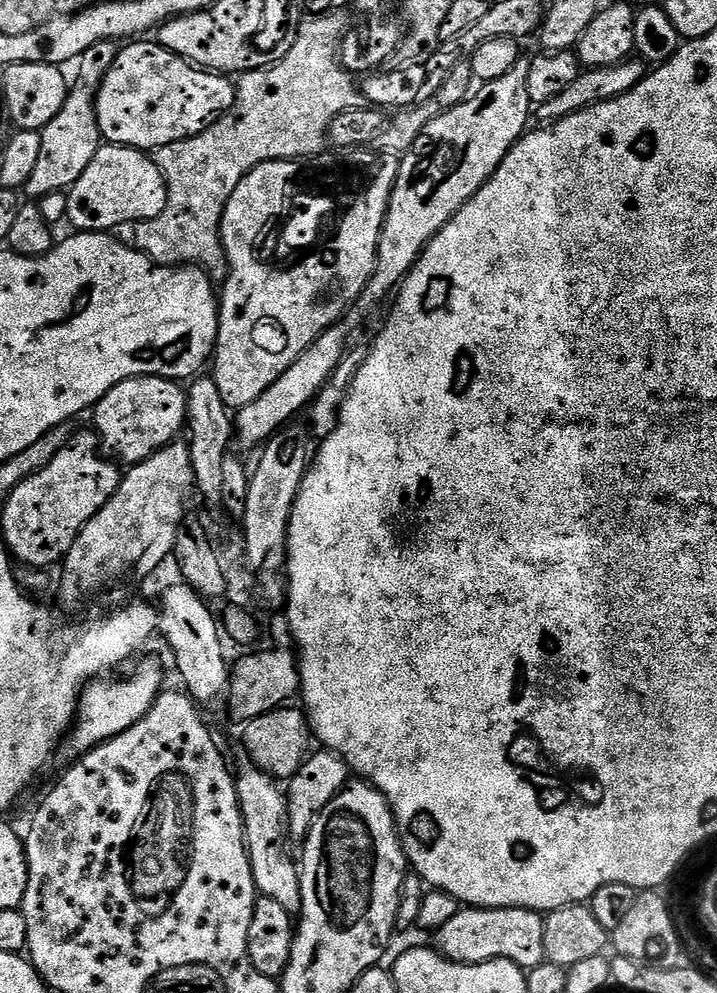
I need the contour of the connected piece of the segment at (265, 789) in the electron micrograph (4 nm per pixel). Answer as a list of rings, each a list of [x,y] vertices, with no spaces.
[[[249,768],[236,781],[236,797],[240,800],[240,813],[244,819],[244,842],[248,846],[248,857],[252,867],[252,877],[256,883],[256,890],[260,896],[269,896],[278,902],[287,912],[296,914],[300,910],[300,874],[297,861],[288,858],[284,840],[286,841],[286,823],[288,801],[281,785],[273,777],[254,768]]]

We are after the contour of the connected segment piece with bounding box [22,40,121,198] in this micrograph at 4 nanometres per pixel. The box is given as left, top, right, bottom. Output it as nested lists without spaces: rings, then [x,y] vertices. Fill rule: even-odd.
[[[99,40],[78,57],[80,69],[76,72],[76,80],[74,76],[71,81],[66,102],[62,102],[62,110],[58,110],[58,114],[54,114],[48,125],[39,131],[42,146],[38,163],[34,165],[34,174],[30,174],[30,182],[26,182],[23,186],[22,192],[25,197],[39,198],[46,194],[64,192],[71,188],[74,182],[78,182],[86,166],[94,162],[94,154],[98,154],[98,150],[102,147],[96,113],[96,95],[110,66],[114,66],[120,50],[121,45],[115,40]]]

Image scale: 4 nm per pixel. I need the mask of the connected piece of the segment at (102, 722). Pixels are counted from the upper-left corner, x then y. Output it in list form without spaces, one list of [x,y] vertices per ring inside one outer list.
[[[152,660],[140,663],[136,673],[126,677],[125,680],[108,679],[112,678],[97,678],[80,693],[78,715],[70,732],[72,748],[76,754],[88,752],[104,741],[130,730],[134,722],[140,721],[151,710],[164,686],[162,672]]]

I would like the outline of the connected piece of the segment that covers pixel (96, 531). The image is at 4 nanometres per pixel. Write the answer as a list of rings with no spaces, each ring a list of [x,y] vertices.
[[[184,442],[167,444],[141,464],[131,465],[121,475],[118,490],[112,495],[110,502],[106,502],[106,506],[102,506],[102,510],[94,514],[90,522],[86,522],[84,529],[76,535],[74,546],[70,546],[64,557],[64,573],[60,576],[61,598],[68,604],[76,604],[87,596],[96,596],[99,592],[122,583],[127,576],[140,580],[143,576],[150,575],[167,556],[169,559],[176,551],[176,538],[185,523],[184,511],[188,508],[188,499],[194,496],[195,483],[190,450]]]

